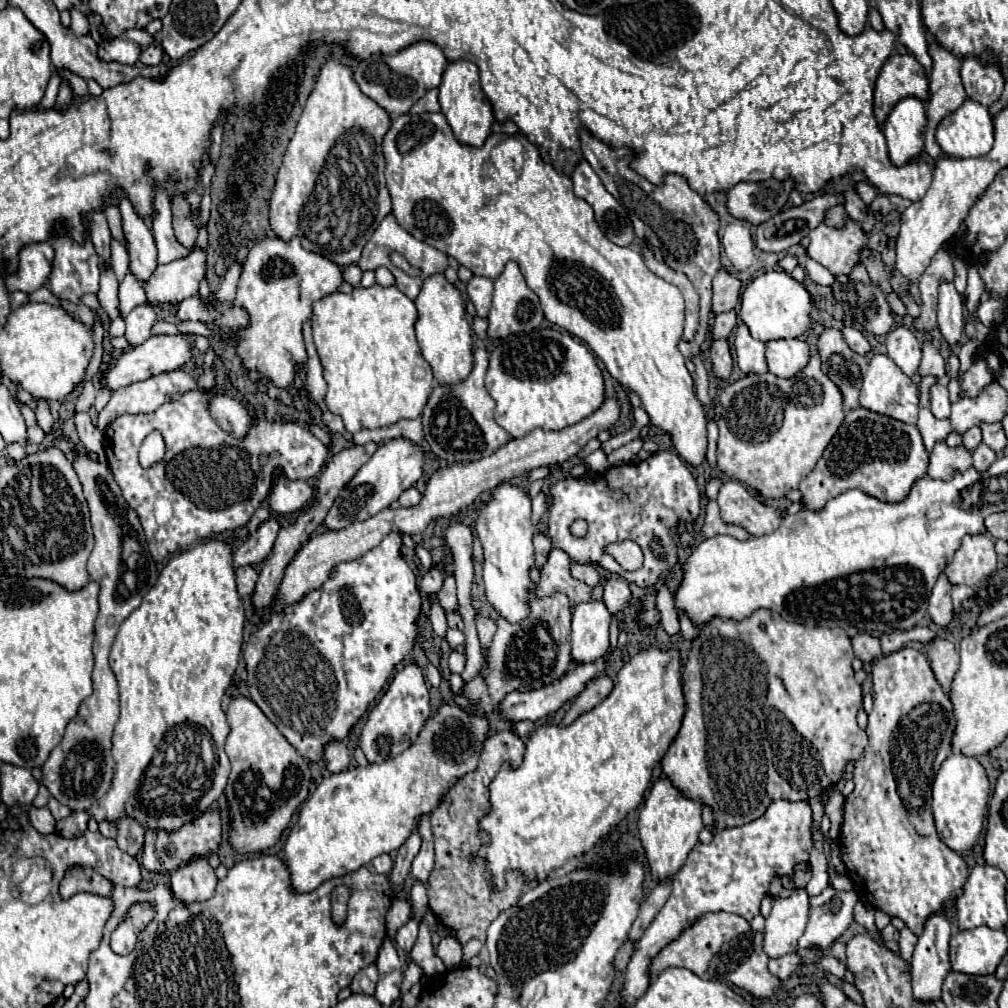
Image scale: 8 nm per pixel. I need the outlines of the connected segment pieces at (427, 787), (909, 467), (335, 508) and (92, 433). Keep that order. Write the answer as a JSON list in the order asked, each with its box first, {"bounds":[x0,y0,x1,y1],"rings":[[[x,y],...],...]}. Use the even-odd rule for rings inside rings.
[{"bounds":[282,705,488,893],"rings":[[[442,705],[422,727],[418,739],[398,757],[368,767],[354,767],[326,777],[302,805],[296,825],[290,829],[282,847],[282,861],[290,871],[290,887],[296,893],[310,893],[324,881],[358,871],[382,853],[396,851],[408,837],[416,819],[432,813],[444,793],[468,771],[476,769],[482,743],[488,737],[488,719],[458,705]]]},{"bounds":[800,407,928,511],"rings":[[[864,407],[846,413],[838,433],[832,437],[816,469],[800,483],[802,503],[806,509],[818,511],[826,501],[848,489],[860,489],[880,501],[902,501],[914,481],[926,477],[928,451],[924,449],[920,431],[916,425],[896,421],[892,417],[868,411]],[[858,461],[870,461],[860,463]]]},{"bounds":[324,437,426,529],"rings":[[[406,437],[384,441],[376,449],[376,453],[368,459],[368,463],[364,463],[362,469],[354,475],[354,479],[340,491],[340,495],[336,497],[334,505],[330,507],[324,519],[324,525],[328,529],[344,529],[354,521],[364,521],[376,515],[378,511],[390,507],[390,503],[396,501],[402,495],[402,491],[418,483],[418,479],[424,473],[424,461],[426,461],[424,449],[414,441]]]},{"bounds":[74,413,107,464],"rings":[[[76,413],[76,415],[74,415],[74,421],[76,421],[76,431],[78,431],[78,437],[80,437],[80,443],[84,445],[86,453],[98,455],[98,461],[106,464],[107,458],[104,437],[102,437],[102,433],[98,433],[98,429],[92,425],[90,415],[88,415],[88,413]]]}]

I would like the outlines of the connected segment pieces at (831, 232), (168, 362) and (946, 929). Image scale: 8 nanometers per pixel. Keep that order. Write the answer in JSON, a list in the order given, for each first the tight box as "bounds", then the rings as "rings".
[{"bounds":[808,219,866,277],"rings":[[[848,219],[840,229],[820,223],[808,233],[808,237],[808,257],[822,263],[836,277],[850,275],[852,267],[860,261],[860,249],[866,247],[866,235],[852,219]]]},{"bounds":[102,333,190,389],"rings":[[[176,333],[176,335],[152,335],[142,345],[126,349],[116,359],[116,363],[104,373],[102,383],[106,387],[110,387],[110,389],[120,389],[124,385],[144,381],[144,379],[148,379],[152,375],[180,369],[188,359],[190,359],[190,341],[188,341],[186,335],[182,335],[182,333]]]},{"bounds":[912,913,952,1001],"rings":[[[936,913],[926,921],[924,933],[918,937],[914,957],[912,957],[912,991],[918,1001],[936,1001],[940,999],[942,983],[946,975],[950,973],[950,957],[948,957],[948,945],[952,937],[952,923],[944,913]]]}]

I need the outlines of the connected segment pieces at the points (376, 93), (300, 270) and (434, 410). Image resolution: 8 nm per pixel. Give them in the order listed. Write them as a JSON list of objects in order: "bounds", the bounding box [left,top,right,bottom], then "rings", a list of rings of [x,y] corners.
[{"bounds":[354,41,448,117],"rings":[[[418,41],[396,55],[372,55],[370,59],[360,61],[358,69],[354,71],[354,81],[358,83],[362,93],[376,101],[382,109],[386,109],[390,117],[398,117],[402,113],[408,113],[410,105],[414,105],[428,89],[440,85],[446,65],[448,61],[438,45]]]},{"bounds":[234,237,342,387],"rings":[[[296,237],[288,243],[282,239],[256,243],[246,257],[234,301],[250,313],[250,327],[240,331],[236,349],[244,367],[258,369],[278,387],[292,385],[294,367],[306,361],[302,325],[312,315],[312,303],[338,291],[342,283],[342,267],[318,253],[302,249]]]},{"bounds":[424,349,512,463],"rings":[[[484,349],[474,351],[474,369],[468,375],[466,381],[454,385],[454,387],[434,387],[424,413],[424,439],[430,445],[430,449],[448,463],[470,463],[478,461],[482,457],[488,457],[498,447],[506,445],[506,441],[512,439],[508,431],[504,431],[494,421],[494,399],[484,387],[484,377],[488,369],[488,353]]]}]

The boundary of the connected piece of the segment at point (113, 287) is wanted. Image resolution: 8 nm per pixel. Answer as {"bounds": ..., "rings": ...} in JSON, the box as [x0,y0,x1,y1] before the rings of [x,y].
{"bounds":[98,269,118,321],"rings":[[[110,269],[102,271],[98,299],[100,299],[102,309],[108,313],[110,321],[114,321],[118,317],[118,279],[116,279],[114,271],[110,271]]]}

